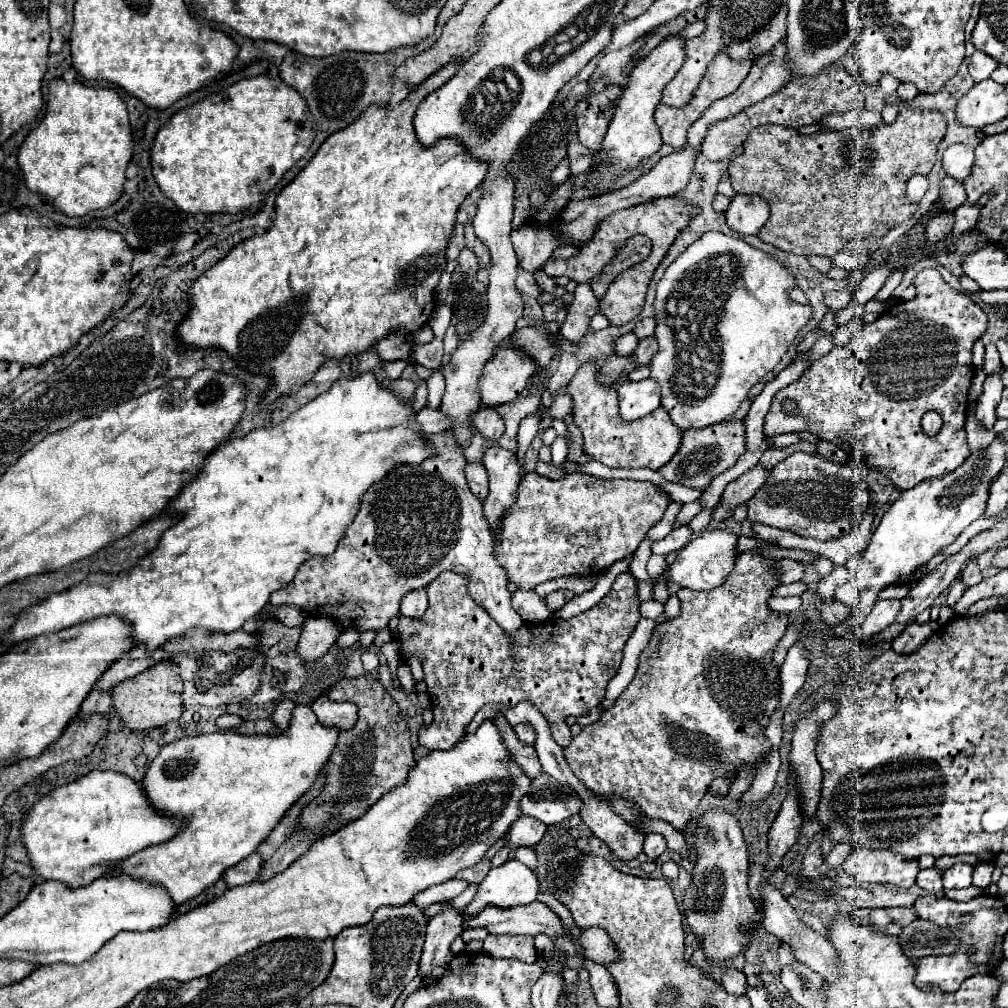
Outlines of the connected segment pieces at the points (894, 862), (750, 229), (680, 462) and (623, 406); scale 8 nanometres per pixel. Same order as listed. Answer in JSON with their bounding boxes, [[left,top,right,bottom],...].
[[844,847,920,887],[726,195,770,235],[658,419,746,489],[618,377,660,421]]

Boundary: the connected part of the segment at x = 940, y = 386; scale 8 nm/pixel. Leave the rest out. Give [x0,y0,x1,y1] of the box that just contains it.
[764,269,988,491]

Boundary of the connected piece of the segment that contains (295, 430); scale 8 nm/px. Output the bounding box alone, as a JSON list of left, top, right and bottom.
[6,371,436,653]

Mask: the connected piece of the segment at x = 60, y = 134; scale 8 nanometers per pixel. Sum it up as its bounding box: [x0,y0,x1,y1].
[18,79,132,217]

